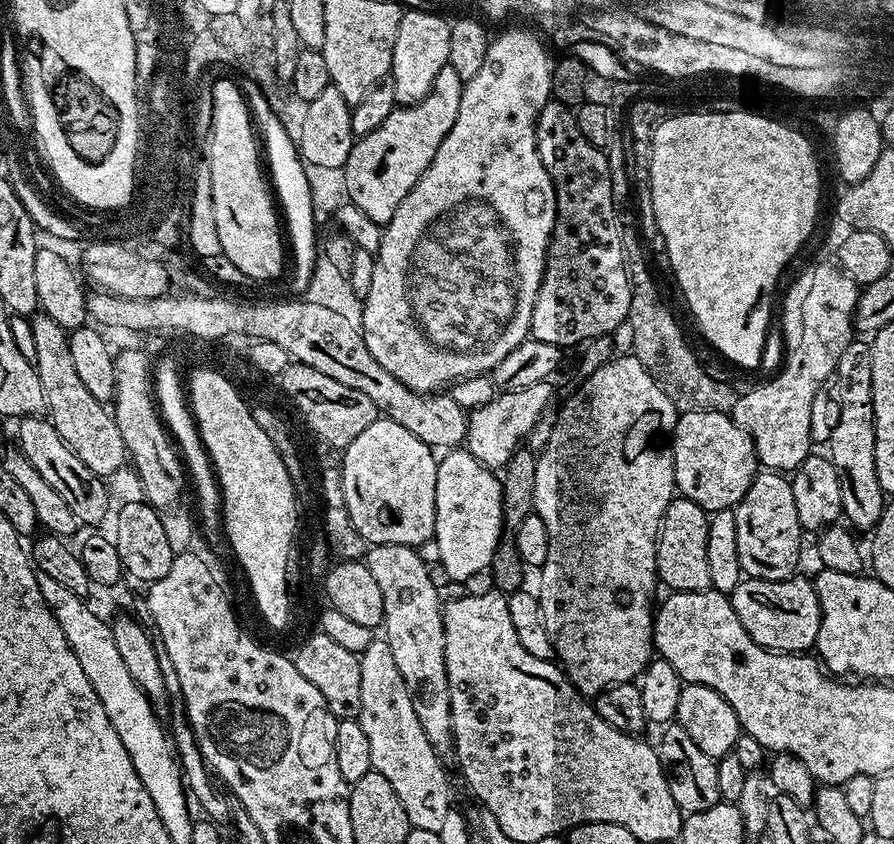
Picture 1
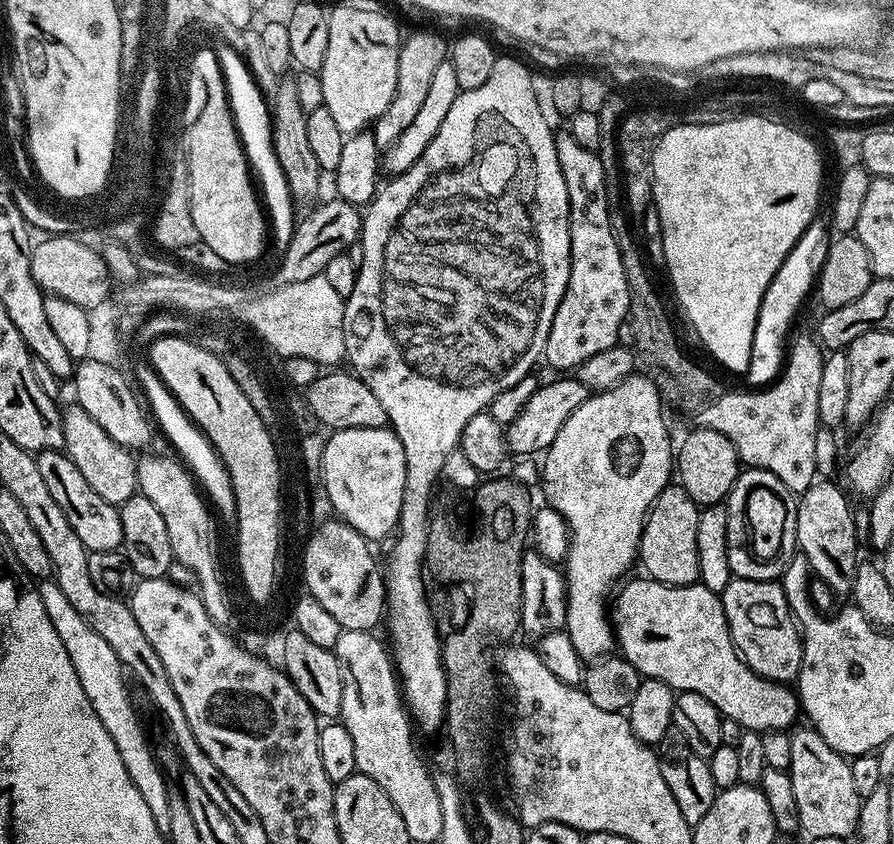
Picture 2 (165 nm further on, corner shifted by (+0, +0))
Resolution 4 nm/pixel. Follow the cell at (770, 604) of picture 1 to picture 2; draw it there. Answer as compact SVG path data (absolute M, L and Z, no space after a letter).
M733 578L726 590L719 593L720 601L724 604L724 613L728 629L732 635L734 646L740 652L740 657L754 670L756 674L767 680L777 680L779 684L795 681L800 675L802 654L804 653L804 638L800 634L792 608L784 593L783 583L774 580L741 580Z

